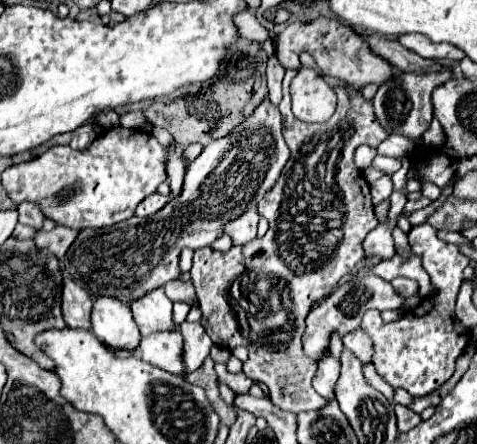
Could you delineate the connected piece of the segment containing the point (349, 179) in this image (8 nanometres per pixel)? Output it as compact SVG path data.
M286 71L284 77L284 99L280 103L280 113L284 117L284 137L292 151L286 167L282 169L282 175L278 177L276 185L264 195L264 199L258 203L258 211L270 213L270 227L284 227L270 229L268 239L270 243L260 255L246 255L244 247L242 253L220 253L212 251L210 247L200 247L194 253L194 265L192 265L192 283L196 287L198 305L202 309L202 325L204 329L214 337L220 339L220 347L234 349L238 345L248 347L250 359L244 363L244 373L254 379L268 385L272 403L284 411L290 413L302 413L324 407L328 401L318 395L312 387L312 377L316 373L316 361L310 359L302 351L302 331L304 331L304 319L312 305L326 297L338 281L348 275L356 263L364 257L362 241L378 225L378 219L374 215L374 207L370 201L370 185L364 179L362 171L354 165L354 151L358 145L380 145L388 131L378 123L374 115L372 101L366 101L360 89L350 89L340 79L328 79L330 85L334 85L338 93L338 107L332 119L324 123L304 123L292 115L290 109L290 81L296 77L296 71Z

